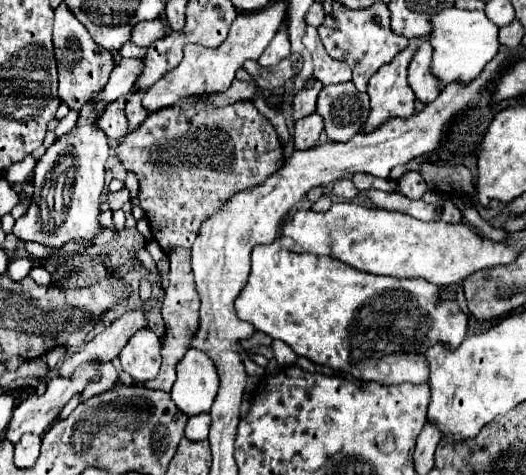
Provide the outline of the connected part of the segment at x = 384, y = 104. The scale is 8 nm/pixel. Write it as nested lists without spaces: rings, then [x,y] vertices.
[[[430,33],[428,37],[414,37],[406,49],[402,49],[394,61],[390,61],[388,65],[384,65],[384,69],[380,69],[380,73],[374,73],[370,77],[368,83],[368,95],[370,95],[370,115],[366,125],[362,127],[364,131],[372,131],[378,125],[382,125],[388,117],[410,117],[414,113],[414,99],[412,97],[412,87],[408,85],[408,65],[414,57],[414,51],[418,49],[418,45],[422,45],[424,41],[430,41]]]

